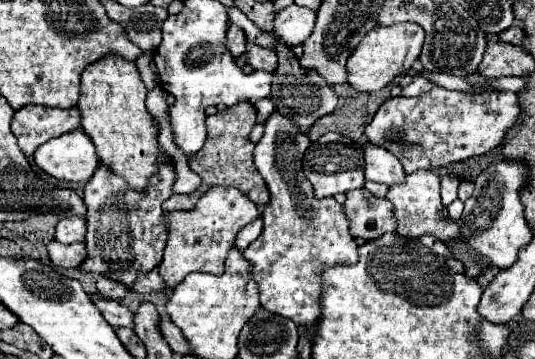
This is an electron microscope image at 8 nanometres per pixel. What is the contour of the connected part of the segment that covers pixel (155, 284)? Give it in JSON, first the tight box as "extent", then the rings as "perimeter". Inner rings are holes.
{"extent":[133,268,165,294],"perimeter":[[[153,268],[149,274],[143,274],[141,278],[137,278],[137,282],[133,282],[133,292],[139,292],[139,294],[159,292],[159,290],[165,290],[165,284],[163,284],[157,268]]]}

